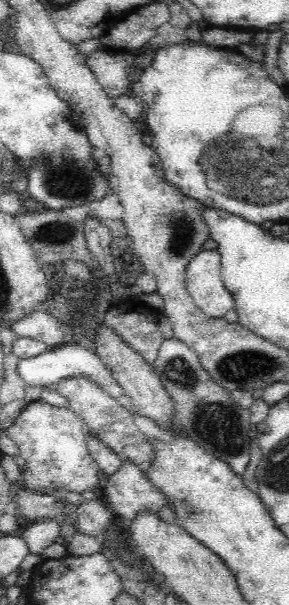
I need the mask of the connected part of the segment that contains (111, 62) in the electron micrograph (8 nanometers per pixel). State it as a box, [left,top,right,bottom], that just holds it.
[85,50,133,99]

